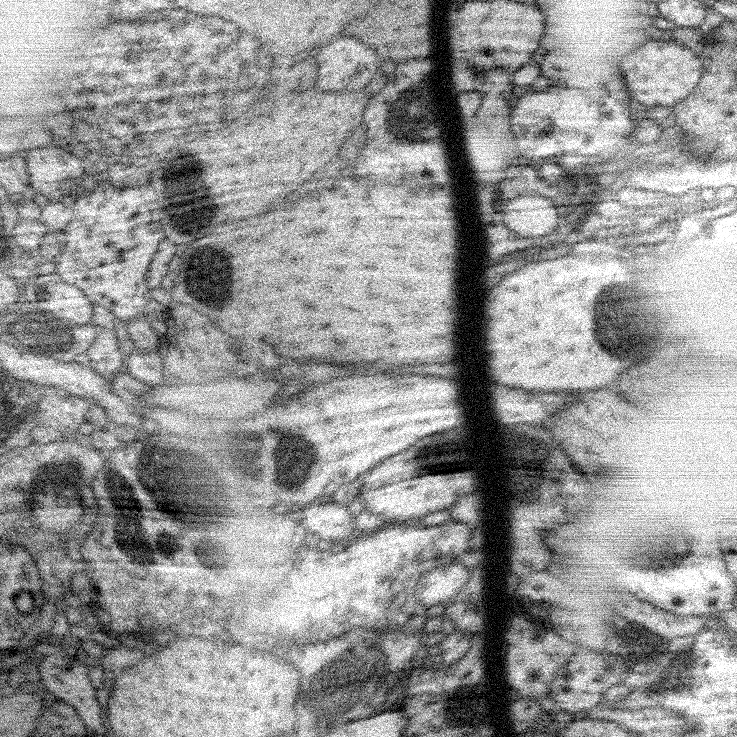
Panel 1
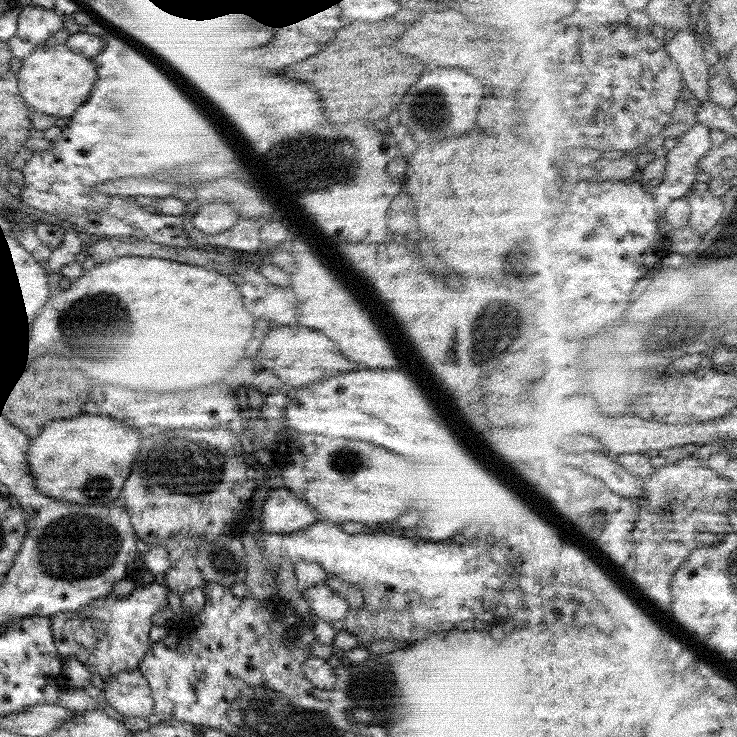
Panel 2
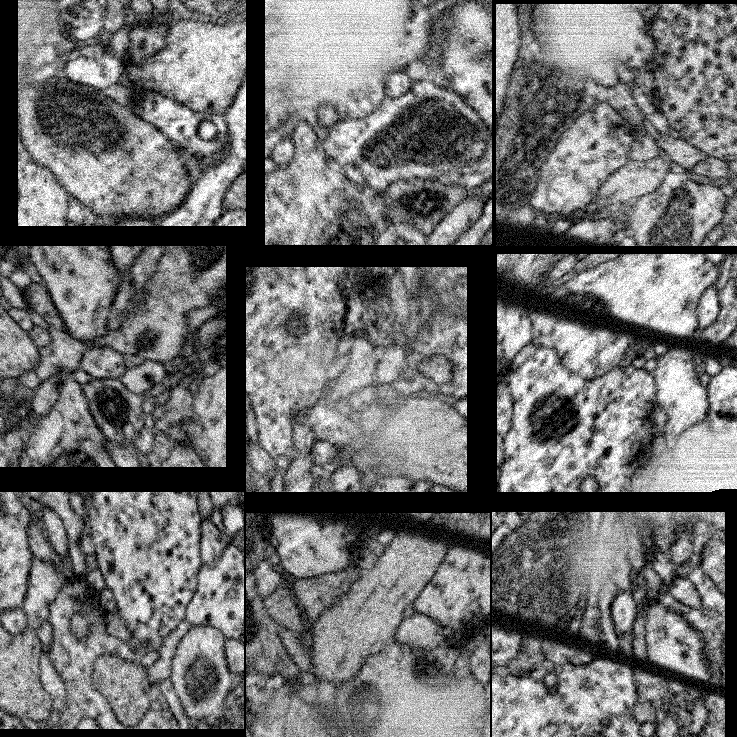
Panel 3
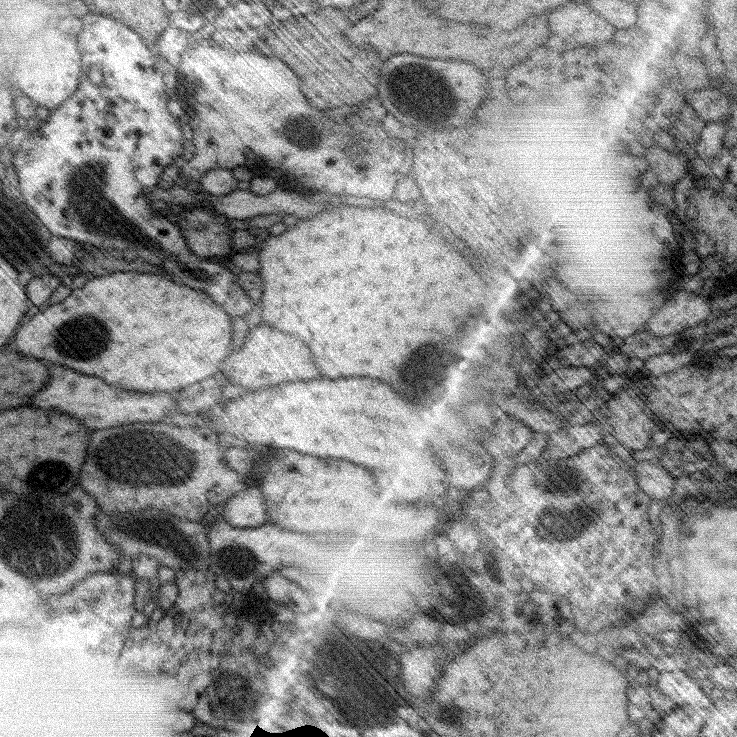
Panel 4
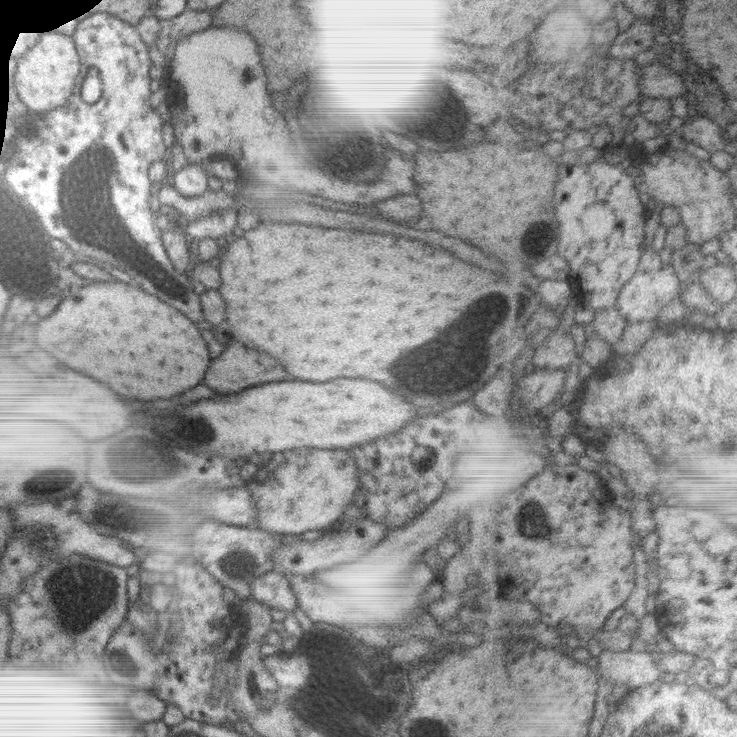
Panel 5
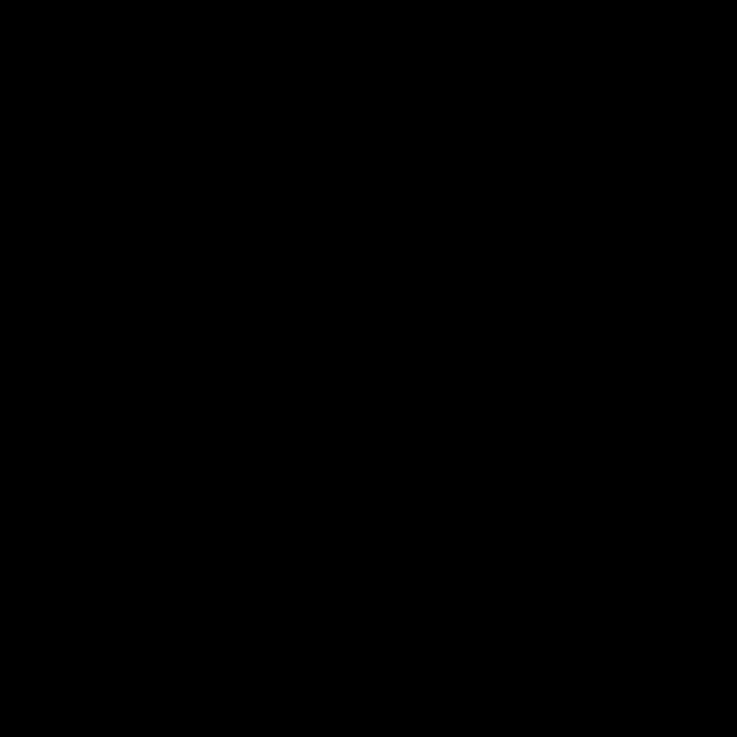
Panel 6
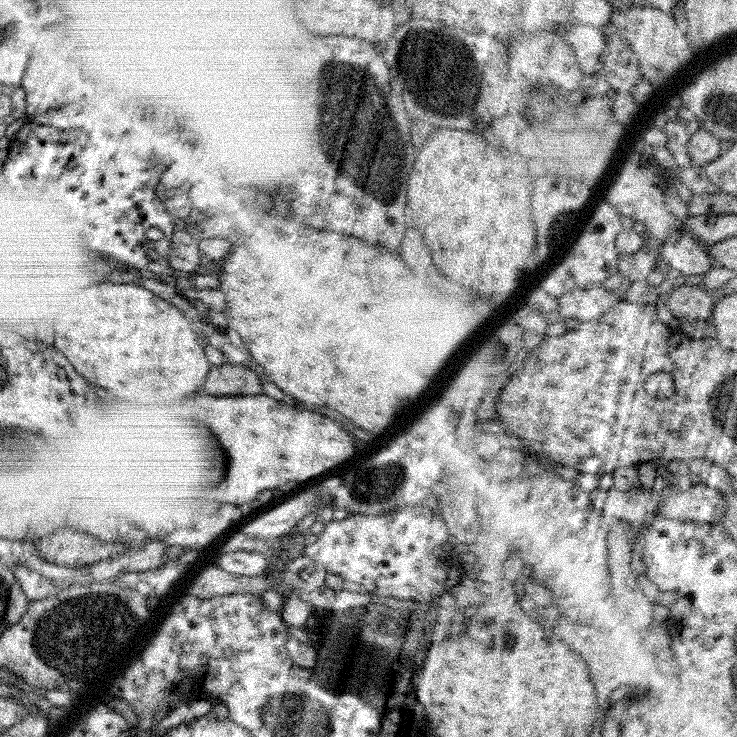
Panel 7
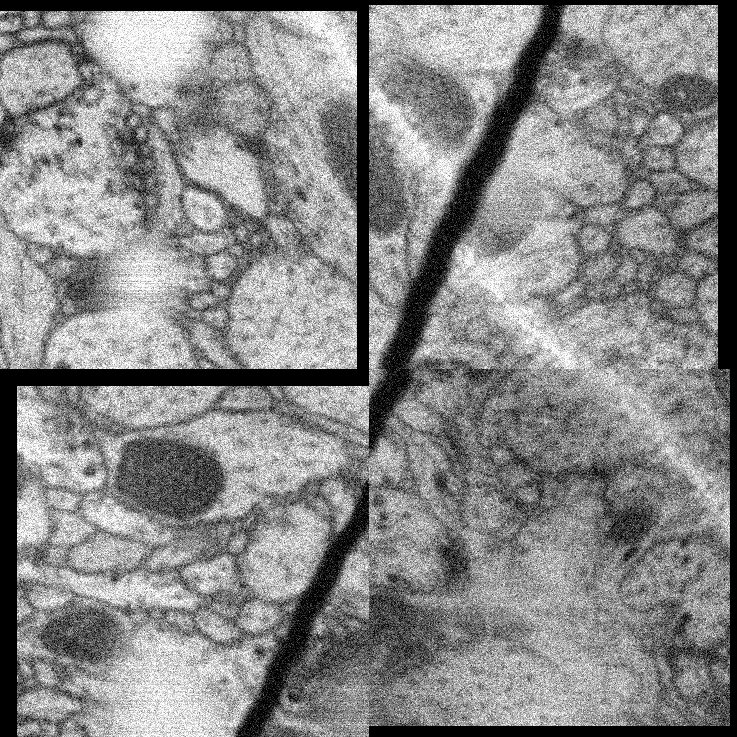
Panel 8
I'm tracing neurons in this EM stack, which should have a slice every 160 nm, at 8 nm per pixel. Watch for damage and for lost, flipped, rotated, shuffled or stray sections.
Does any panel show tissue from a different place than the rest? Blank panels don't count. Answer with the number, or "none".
3

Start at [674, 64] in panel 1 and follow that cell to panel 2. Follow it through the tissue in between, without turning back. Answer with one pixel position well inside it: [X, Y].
[52, 82]

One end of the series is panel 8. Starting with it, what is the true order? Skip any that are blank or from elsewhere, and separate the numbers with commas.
8, 7, 5, 4, 2, 1

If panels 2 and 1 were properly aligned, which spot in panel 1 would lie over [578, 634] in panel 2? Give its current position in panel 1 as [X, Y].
[198, 650]

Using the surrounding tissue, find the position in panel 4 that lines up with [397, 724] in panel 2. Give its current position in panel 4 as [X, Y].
[354, 705]

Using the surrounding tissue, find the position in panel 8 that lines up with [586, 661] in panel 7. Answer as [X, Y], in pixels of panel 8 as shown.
[570, 673]

